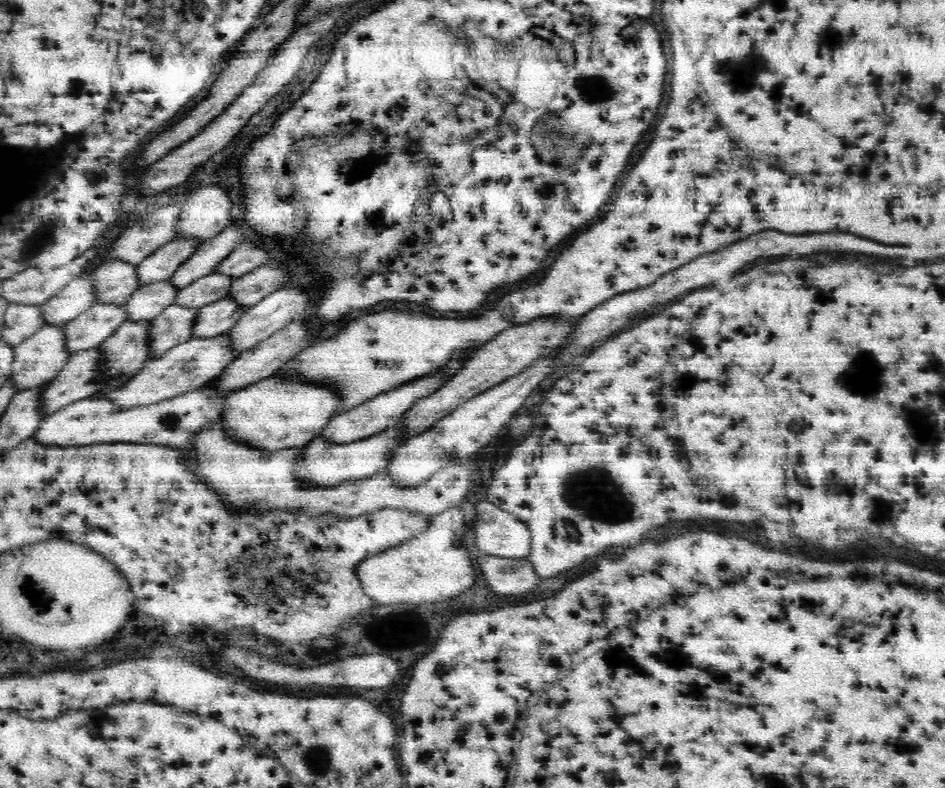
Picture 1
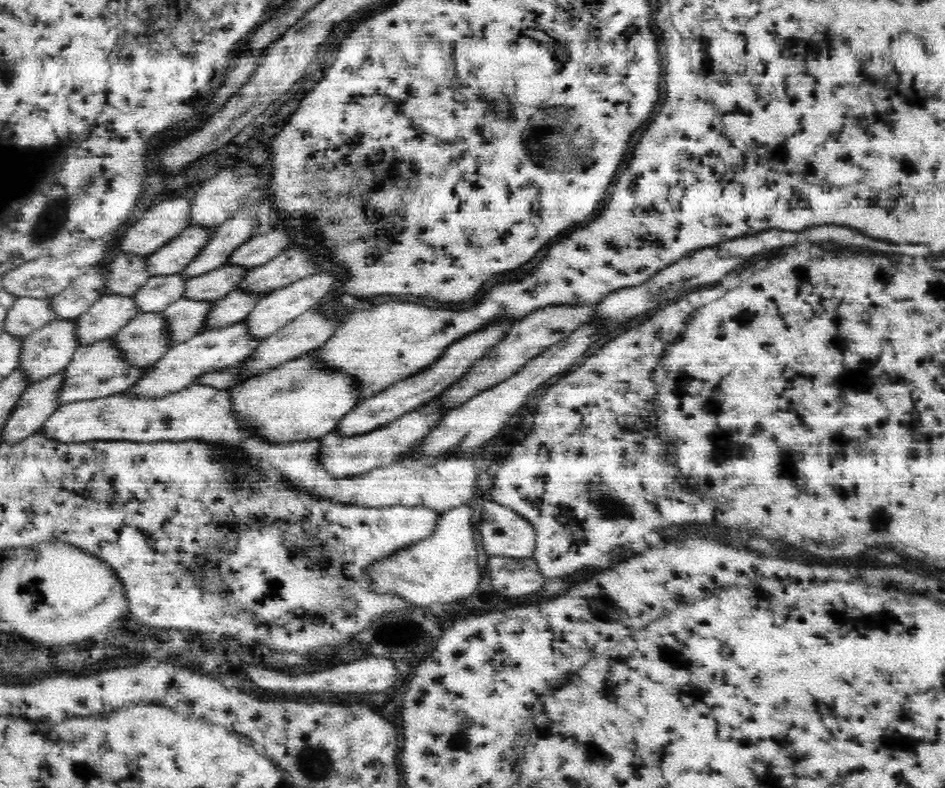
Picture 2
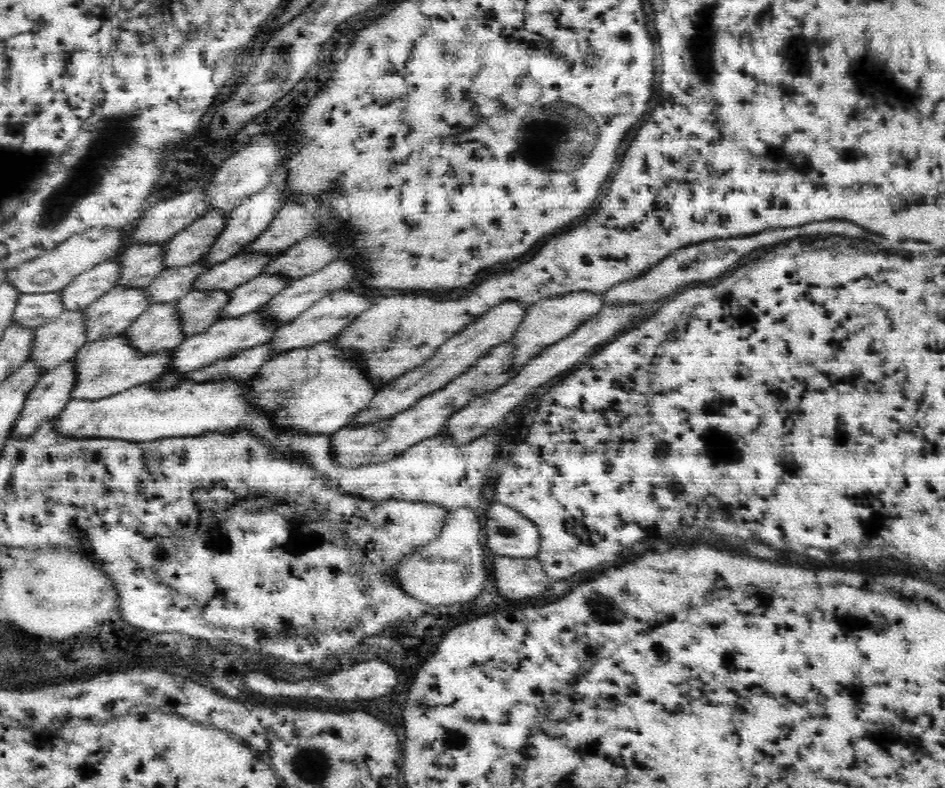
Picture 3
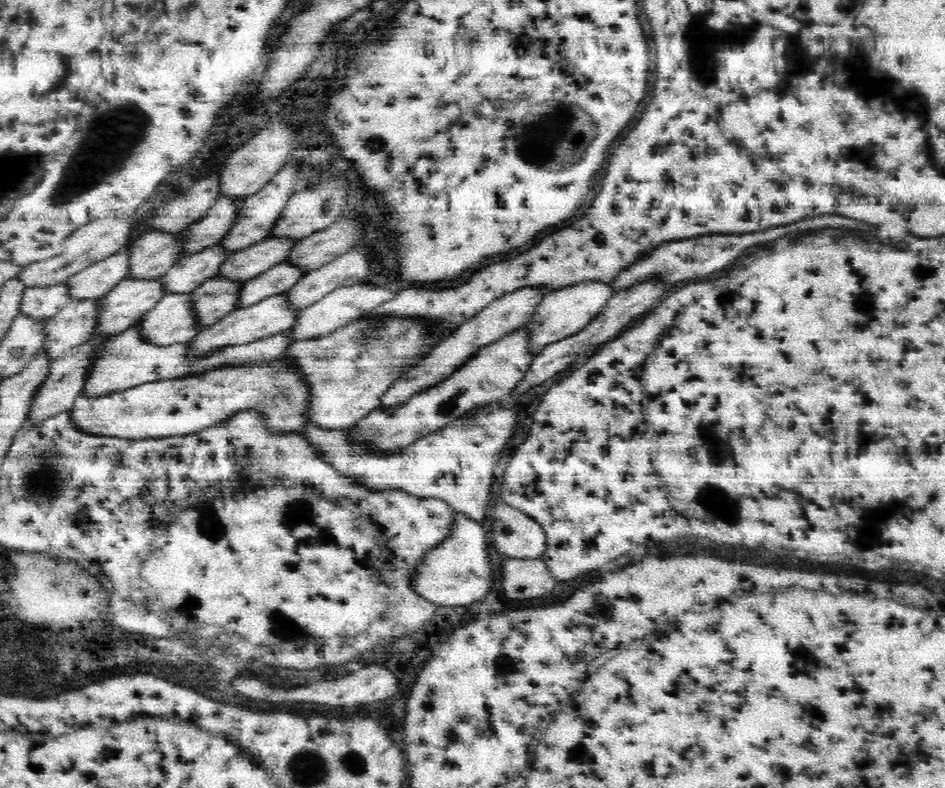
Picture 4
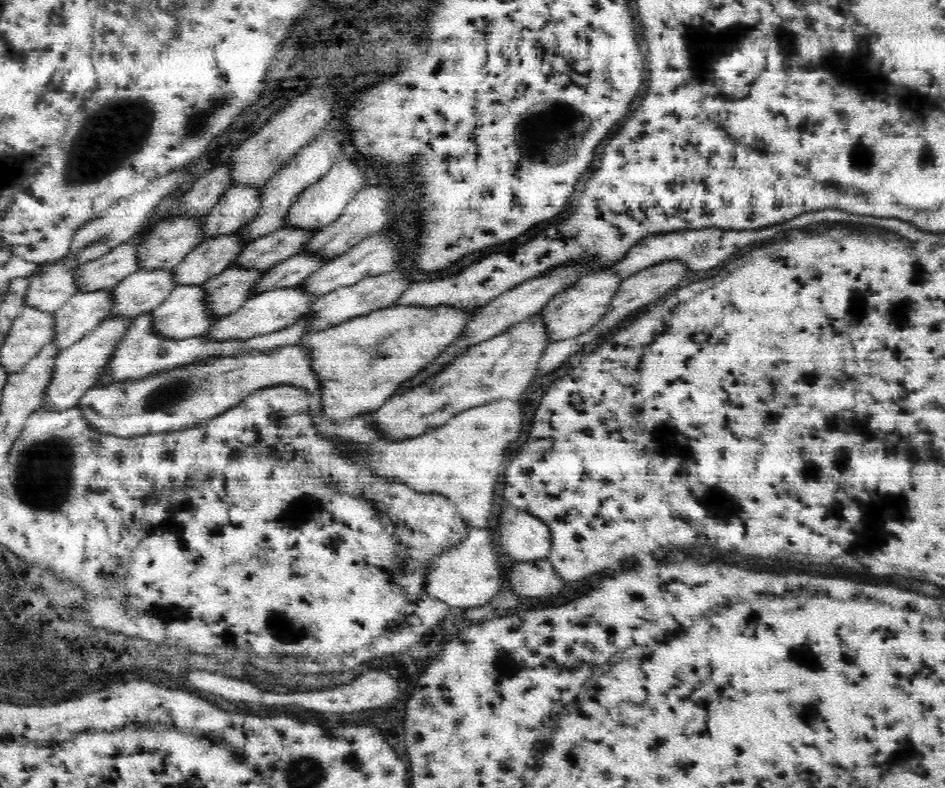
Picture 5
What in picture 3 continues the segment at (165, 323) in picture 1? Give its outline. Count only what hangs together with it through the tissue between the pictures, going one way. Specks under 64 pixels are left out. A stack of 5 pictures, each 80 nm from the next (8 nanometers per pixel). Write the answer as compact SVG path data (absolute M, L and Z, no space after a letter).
M192 289L176 301L178 315L182 319L182 331L187 337L204 332L218 322L222 308L228 304L228 291L198 291Z

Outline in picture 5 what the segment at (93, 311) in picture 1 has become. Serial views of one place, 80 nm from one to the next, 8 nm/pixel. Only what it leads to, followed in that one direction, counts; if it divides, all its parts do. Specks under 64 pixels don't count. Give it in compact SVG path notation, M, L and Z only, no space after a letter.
M138 269L112 289L110 315L136 318L162 304L176 287L172 269Z

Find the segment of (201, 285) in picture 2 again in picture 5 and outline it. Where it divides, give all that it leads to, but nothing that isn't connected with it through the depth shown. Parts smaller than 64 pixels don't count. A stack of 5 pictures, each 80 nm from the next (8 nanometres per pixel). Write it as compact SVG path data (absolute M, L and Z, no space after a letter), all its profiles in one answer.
M288 225L248 242L232 262L232 267L248 267L266 271L270 267L301 253L304 244L318 229L298 229Z

